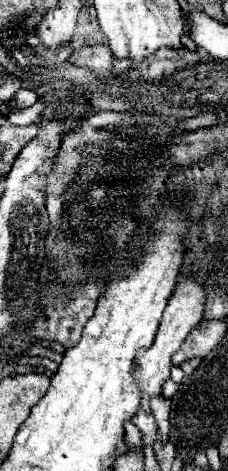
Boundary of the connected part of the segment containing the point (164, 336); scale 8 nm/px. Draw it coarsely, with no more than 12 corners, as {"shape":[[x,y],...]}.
{"shape":[[180,280],[134,378],[150,412],[170,378],[170,358],[204,310],[204,288]]}

